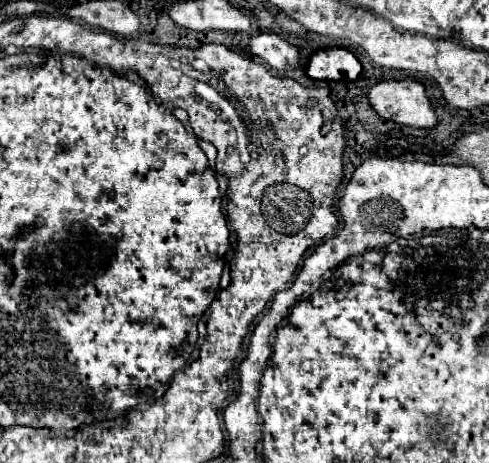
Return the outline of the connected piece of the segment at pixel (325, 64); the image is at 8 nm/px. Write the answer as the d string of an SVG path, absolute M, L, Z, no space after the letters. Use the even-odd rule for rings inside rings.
M347 49L319 51L307 65L307 75L321 81L355 81L361 73L363 65Z

